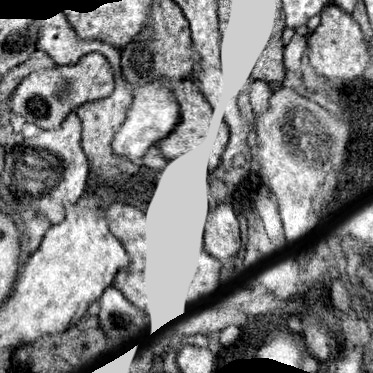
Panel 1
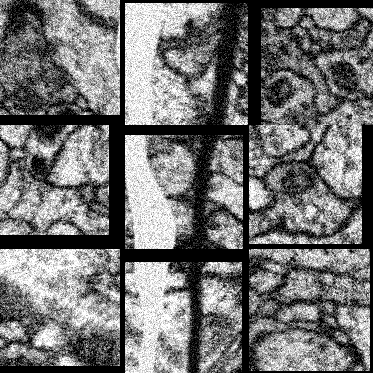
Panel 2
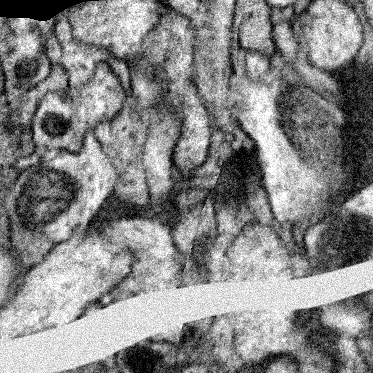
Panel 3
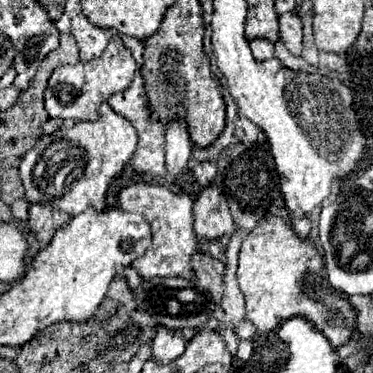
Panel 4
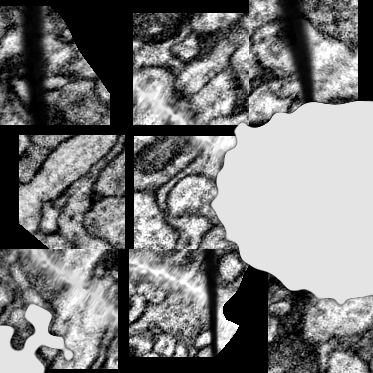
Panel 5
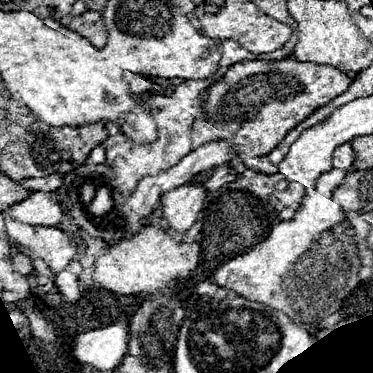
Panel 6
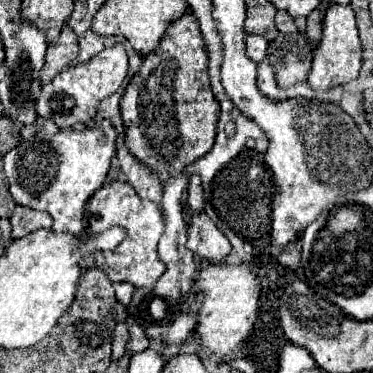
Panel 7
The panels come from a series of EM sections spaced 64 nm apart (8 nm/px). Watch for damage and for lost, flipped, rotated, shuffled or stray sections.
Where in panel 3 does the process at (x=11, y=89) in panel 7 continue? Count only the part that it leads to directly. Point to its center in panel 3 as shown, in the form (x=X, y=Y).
(x=1, y=22)

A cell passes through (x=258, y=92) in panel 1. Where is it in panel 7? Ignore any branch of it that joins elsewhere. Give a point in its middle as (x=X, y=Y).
(x=257, y=45)

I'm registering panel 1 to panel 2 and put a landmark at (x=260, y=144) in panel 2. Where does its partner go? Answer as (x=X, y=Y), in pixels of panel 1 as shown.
(x=99, y=100)

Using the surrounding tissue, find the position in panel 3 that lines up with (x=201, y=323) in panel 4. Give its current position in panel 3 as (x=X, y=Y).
(x=190, y=358)

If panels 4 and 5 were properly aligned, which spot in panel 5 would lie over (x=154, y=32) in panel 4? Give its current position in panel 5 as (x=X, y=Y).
(x=138, y=194)

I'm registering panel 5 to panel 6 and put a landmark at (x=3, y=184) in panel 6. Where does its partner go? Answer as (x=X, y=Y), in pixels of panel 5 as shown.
(x=77, y=73)

